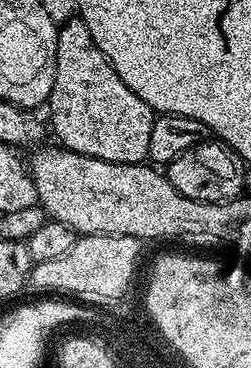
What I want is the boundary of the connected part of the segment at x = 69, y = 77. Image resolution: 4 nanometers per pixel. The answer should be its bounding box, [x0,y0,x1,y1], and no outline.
[48,16,155,164]

